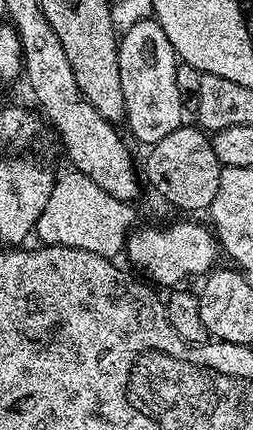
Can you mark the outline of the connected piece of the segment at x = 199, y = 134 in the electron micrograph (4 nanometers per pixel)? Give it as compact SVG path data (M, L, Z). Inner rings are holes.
M195 124L179 125L166 139L158 139L147 150L148 158L142 165L142 173L150 184L156 188L160 197L165 197L176 209L185 209L185 214L196 215L199 209L208 211L217 194L221 163L214 155L212 138L205 130ZM145 173L145 174L144 174Z

